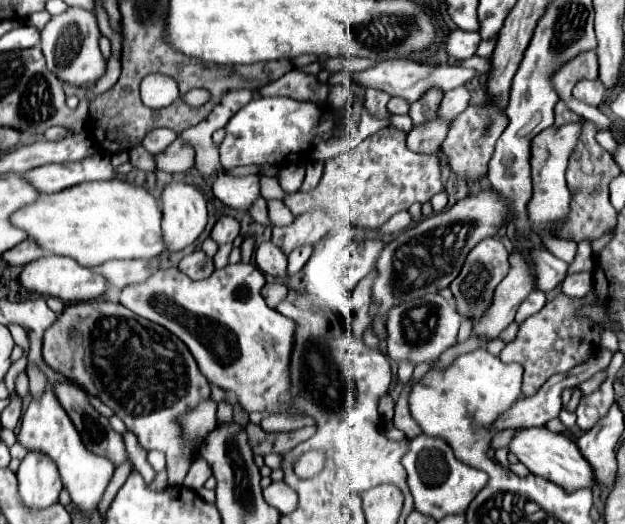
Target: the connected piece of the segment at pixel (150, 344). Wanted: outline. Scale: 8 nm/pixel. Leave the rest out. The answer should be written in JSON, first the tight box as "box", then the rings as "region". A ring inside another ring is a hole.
{"box":[43,299,209,487],"region":[[[93,299],[93,301],[79,301],[65,307],[65,311],[57,317],[57,321],[45,331],[43,335],[43,361],[65,375],[71,381],[77,381],[89,395],[103,401],[107,407],[115,409],[115,415],[125,423],[125,427],[137,435],[141,447],[145,451],[163,451],[167,455],[167,471],[169,471],[169,485],[177,487],[183,485],[183,479],[189,471],[189,463],[183,461],[181,455],[181,427],[179,417],[195,407],[199,401],[209,399],[209,381],[201,375],[193,355],[189,349],[173,337],[165,327],[151,323],[121,303]],[[69,327],[77,327],[77,339],[69,337]]]}

